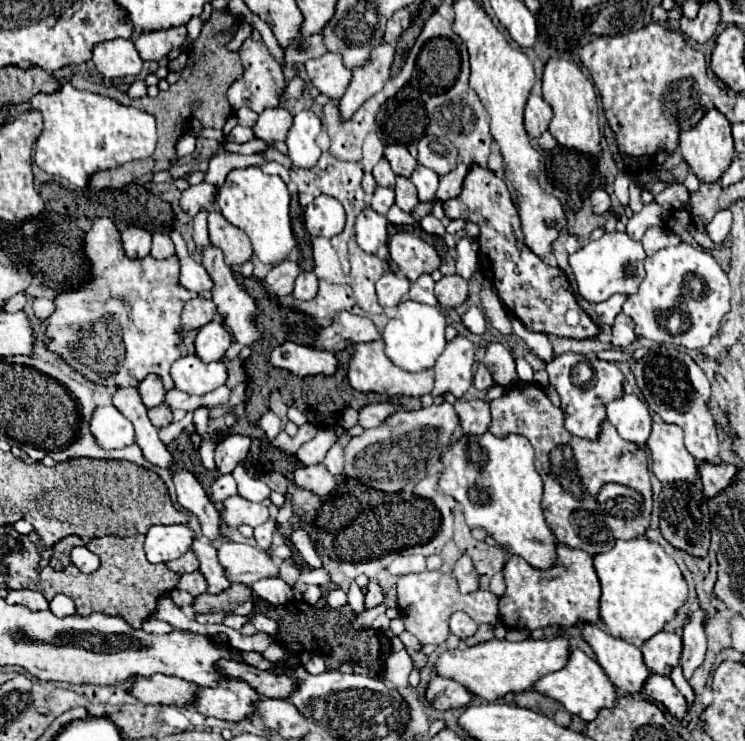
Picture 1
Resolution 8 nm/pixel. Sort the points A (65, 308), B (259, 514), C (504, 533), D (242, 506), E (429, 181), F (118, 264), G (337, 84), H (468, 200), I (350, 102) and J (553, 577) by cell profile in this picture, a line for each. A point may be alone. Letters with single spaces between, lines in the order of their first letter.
A F
B D
C
E
G
H
I
J

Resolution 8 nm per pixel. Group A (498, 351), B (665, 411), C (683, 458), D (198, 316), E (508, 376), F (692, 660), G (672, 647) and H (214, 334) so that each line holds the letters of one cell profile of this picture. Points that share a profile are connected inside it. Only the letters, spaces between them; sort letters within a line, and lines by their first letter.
A E
B
C
D
F
G
H

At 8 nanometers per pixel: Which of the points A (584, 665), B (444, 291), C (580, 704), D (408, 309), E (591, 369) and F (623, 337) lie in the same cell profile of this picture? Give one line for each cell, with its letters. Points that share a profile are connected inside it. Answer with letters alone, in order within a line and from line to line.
A C
B
D
E
F

